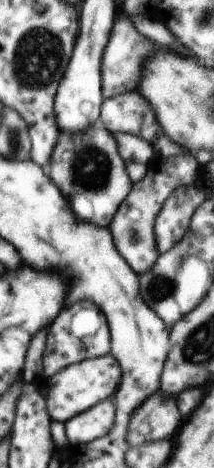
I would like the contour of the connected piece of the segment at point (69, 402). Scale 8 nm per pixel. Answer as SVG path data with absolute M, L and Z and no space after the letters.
M109 353L101 358L82 360L70 364L57 374L44 380L47 383L47 412L52 422L67 422L105 399L112 399L121 382L121 367L115 357Z

